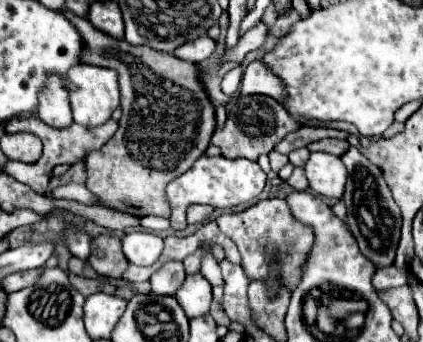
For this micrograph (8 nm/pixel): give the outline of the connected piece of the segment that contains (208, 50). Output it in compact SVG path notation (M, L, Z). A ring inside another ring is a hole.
M200 36L194 42L186 42L184 46L176 48L174 56L188 60L188 62L194 62L194 64L200 64L206 58L210 58L214 54L214 50L216 50L216 42L210 36Z

